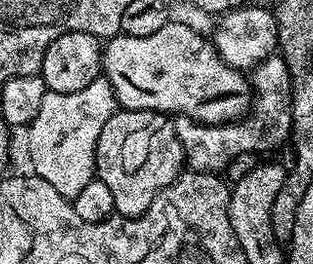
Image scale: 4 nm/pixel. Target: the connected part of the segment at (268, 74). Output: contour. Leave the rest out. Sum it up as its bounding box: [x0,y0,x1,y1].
[174,55,291,174]

